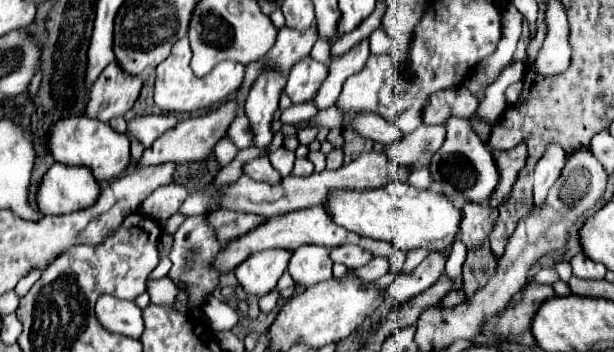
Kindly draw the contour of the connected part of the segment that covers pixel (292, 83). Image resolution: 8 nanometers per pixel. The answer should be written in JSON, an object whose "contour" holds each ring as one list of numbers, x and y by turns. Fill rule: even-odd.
{"contour":[[307,56,291,68,291,74,287,76,285,92,293,100,293,104,311,102,317,96,325,78,327,78,327,66]]}

